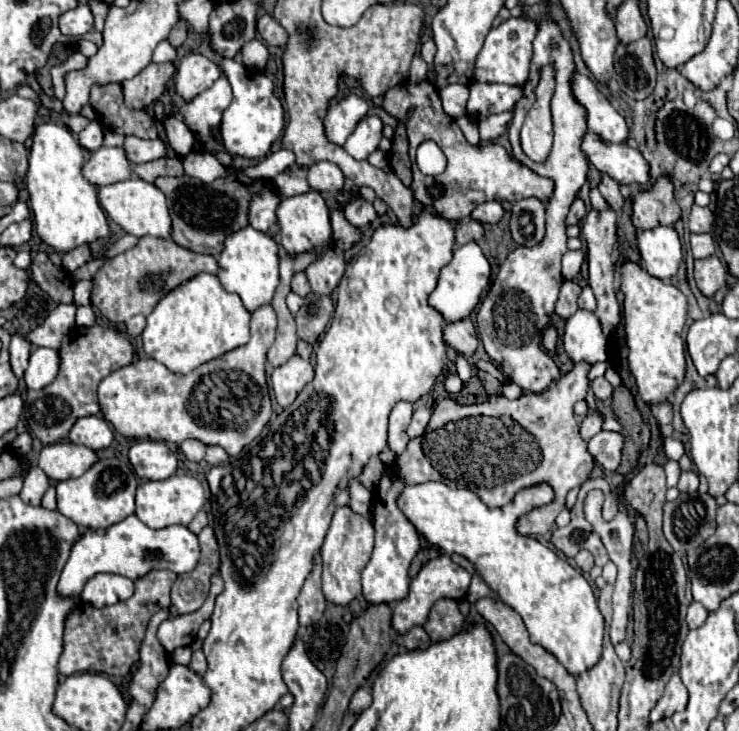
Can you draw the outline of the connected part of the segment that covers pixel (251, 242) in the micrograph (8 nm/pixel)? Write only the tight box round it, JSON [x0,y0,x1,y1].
[218,227,278,313]

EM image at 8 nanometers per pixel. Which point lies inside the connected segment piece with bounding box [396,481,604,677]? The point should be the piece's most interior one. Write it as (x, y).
(557, 605)

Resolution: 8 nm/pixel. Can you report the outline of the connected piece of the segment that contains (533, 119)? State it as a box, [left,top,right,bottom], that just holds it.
[522,67,554,163]

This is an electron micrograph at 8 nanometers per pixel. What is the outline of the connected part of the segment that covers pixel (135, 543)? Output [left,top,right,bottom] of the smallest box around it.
[58,515,200,595]

